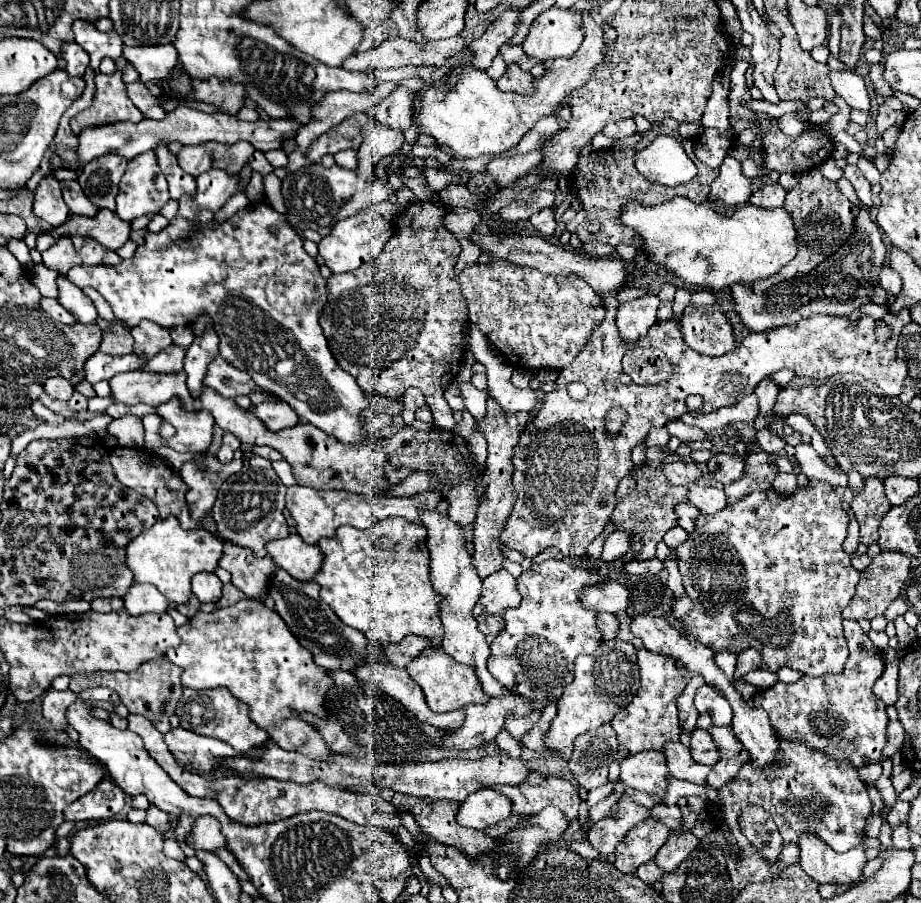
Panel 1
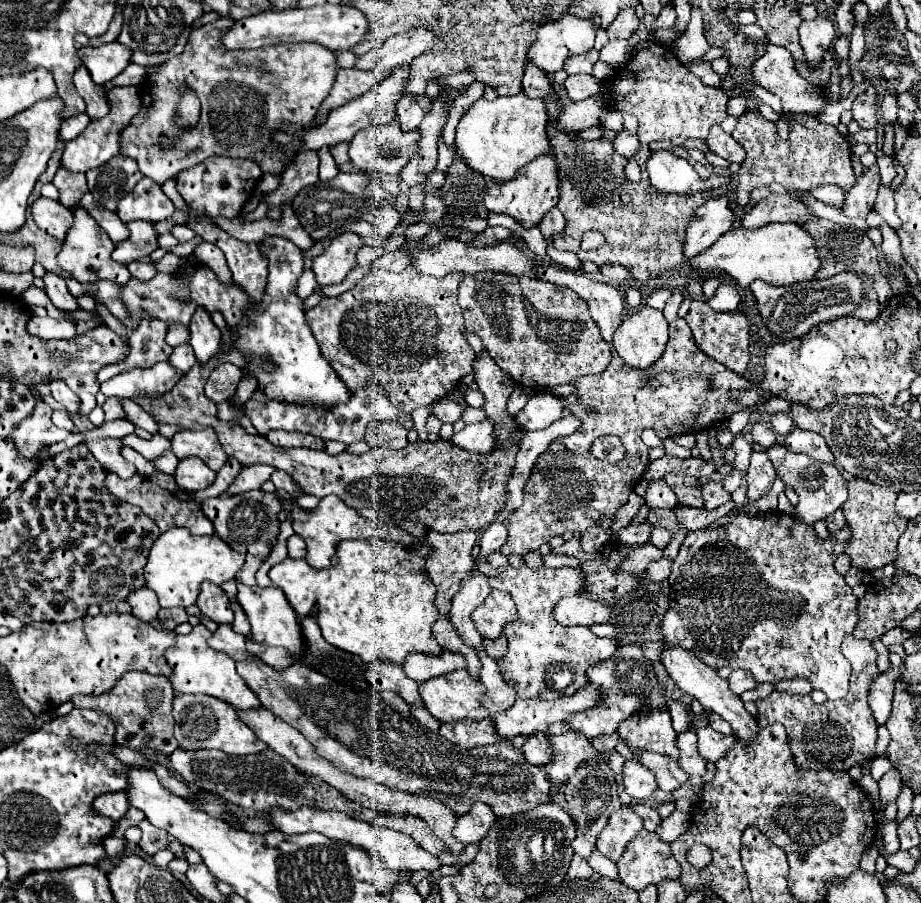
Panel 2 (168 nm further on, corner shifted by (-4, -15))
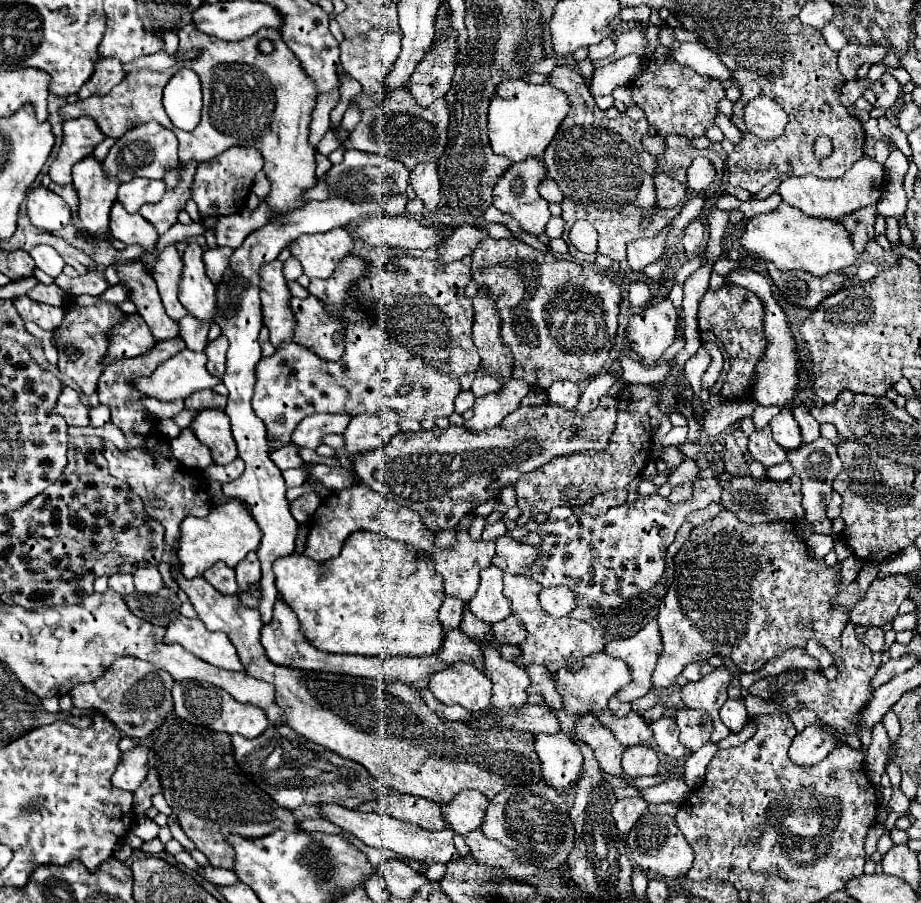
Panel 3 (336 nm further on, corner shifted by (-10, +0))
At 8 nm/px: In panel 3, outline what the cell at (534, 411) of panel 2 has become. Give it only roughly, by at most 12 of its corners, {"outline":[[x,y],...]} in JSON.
{"outline":[[555,381],[547,389],[547,403],[573,409],[579,385]]}

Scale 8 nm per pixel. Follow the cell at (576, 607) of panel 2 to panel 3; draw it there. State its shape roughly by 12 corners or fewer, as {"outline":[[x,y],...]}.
{"outline":[[559,585],[539,593],[553,617],[569,615],[577,603],[573,589]]}

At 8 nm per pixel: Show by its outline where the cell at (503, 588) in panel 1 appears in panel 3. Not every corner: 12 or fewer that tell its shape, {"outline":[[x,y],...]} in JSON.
{"outline":[[483,569],[471,613],[487,623],[511,613],[503,571]]}

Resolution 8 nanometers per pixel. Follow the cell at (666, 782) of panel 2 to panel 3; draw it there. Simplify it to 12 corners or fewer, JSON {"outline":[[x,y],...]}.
{"outline":[[609,709],[595,717],[623,745],[647,745],[651,727],[637,713],[611,717]]}

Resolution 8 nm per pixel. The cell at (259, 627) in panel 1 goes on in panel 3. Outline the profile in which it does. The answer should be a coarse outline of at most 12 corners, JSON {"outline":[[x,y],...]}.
{"outline":[[179,615],[165,643],[213,667],[245,673],[229,637]]}

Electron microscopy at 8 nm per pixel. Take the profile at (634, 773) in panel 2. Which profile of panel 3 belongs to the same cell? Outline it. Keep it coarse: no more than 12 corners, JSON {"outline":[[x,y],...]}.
{"outline":[[649,745],[627,747],[627,777],[657,775],[657,751]]}

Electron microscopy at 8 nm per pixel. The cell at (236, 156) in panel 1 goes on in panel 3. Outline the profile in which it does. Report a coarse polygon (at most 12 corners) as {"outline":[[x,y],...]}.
{"outline":[[227,149],[197,165],[199,213],[231,215],[263,169],[257,149]]}

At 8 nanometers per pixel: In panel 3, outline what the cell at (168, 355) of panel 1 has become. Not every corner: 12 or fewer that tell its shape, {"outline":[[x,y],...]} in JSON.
{"outline":[[185,315],[179,335],[191,351],[205,349],[209,325]]}

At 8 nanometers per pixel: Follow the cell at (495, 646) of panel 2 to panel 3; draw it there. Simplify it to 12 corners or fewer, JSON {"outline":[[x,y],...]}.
{"outline":[[515,615],[495,623],[499,643],[519,645],[527,635]]}

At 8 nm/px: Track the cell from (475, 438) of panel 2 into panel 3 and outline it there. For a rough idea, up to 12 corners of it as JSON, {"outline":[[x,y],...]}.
{"outline":[[523,379],[475,399],[465,429],[497,427],[531,391]]}

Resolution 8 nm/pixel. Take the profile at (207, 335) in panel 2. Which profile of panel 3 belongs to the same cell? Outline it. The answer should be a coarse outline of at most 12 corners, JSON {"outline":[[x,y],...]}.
{"outline":[[203,249],[183,255],[179,301],[193,317],[213,325],[215,285],[203,269]]}

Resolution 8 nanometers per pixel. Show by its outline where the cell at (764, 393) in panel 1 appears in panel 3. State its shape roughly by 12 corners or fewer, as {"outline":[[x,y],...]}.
{"outline":[[825,439],[787,449],[801,477],[803,523],[831,535],[825,513],[843,473],[837,447]]}

